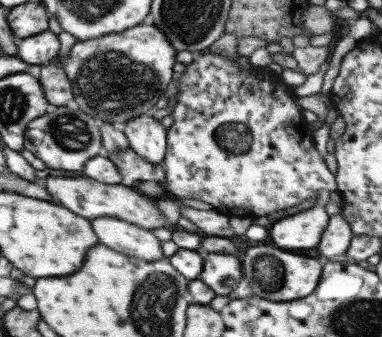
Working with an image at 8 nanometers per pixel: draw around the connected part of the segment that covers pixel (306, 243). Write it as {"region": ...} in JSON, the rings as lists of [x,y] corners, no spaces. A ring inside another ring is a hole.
{"region":[[[320,191],[312,208],[272,224],[268,234],[274,246],[284,250],[314,250],[329,219],[324,209],[328,200],[328,192]]]}

